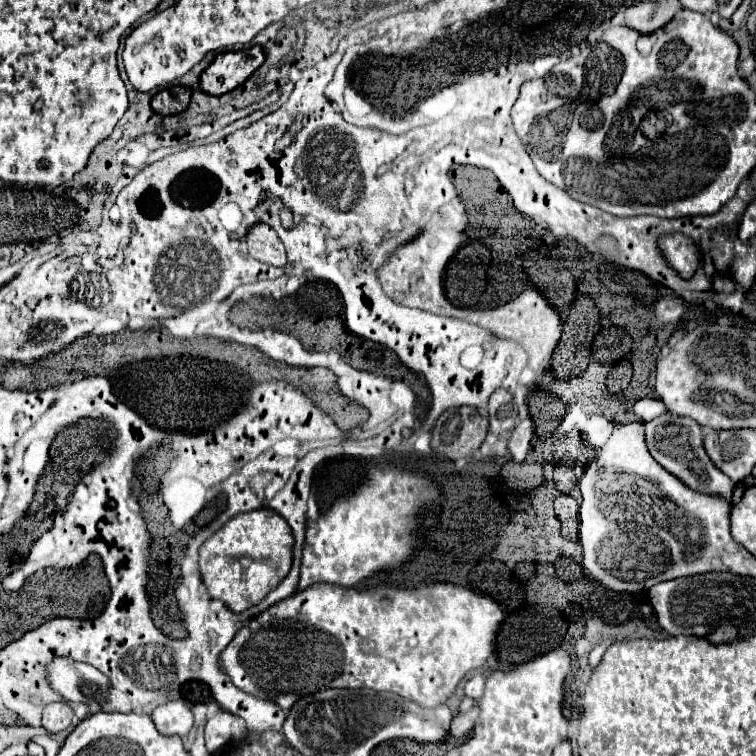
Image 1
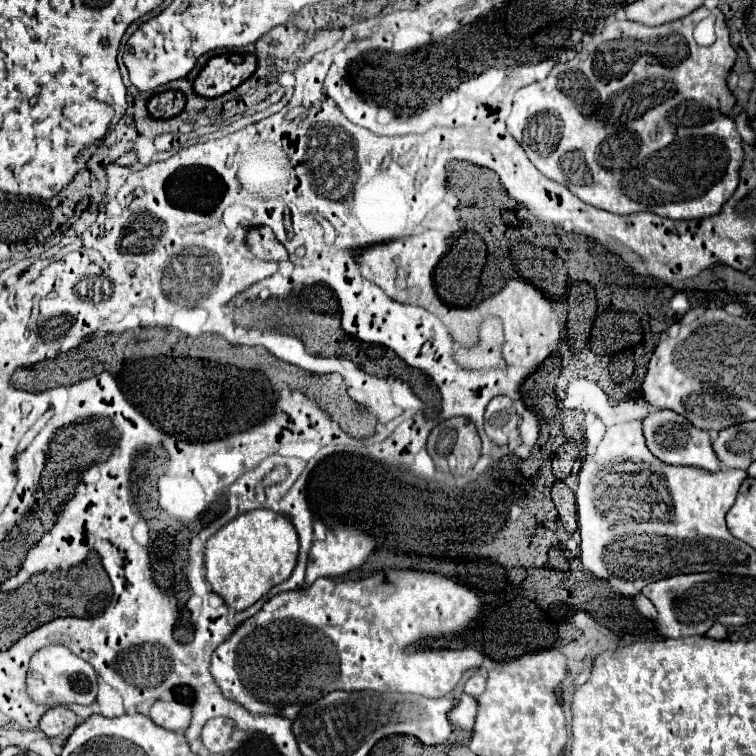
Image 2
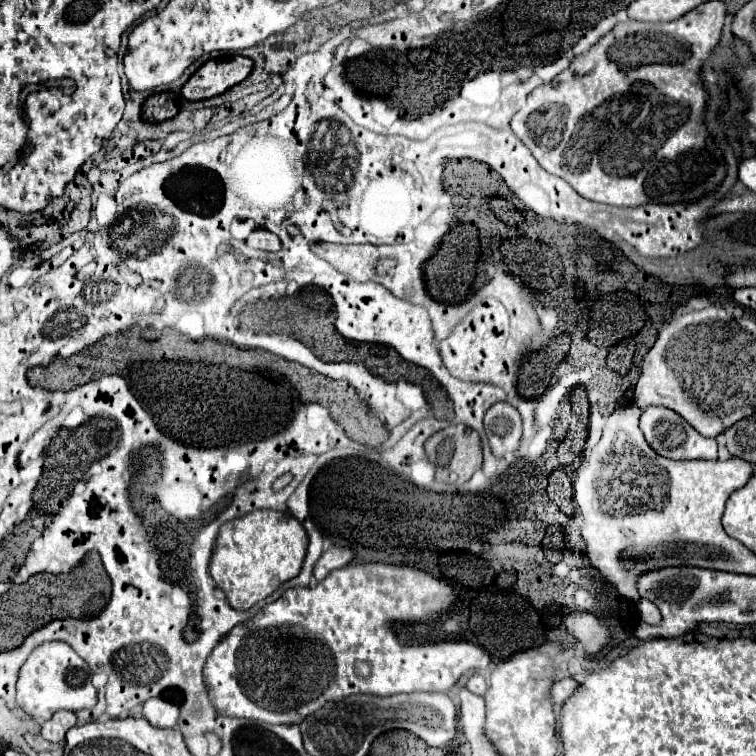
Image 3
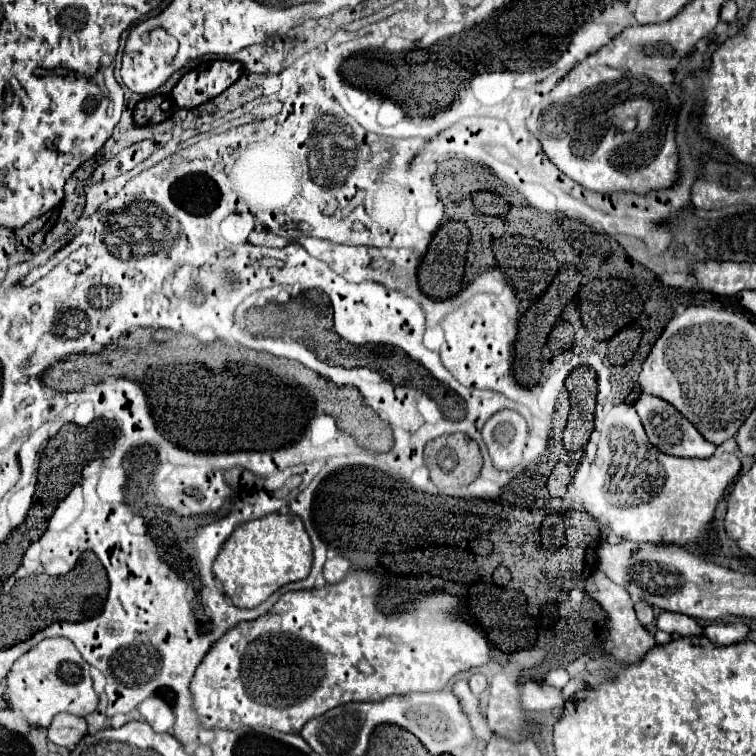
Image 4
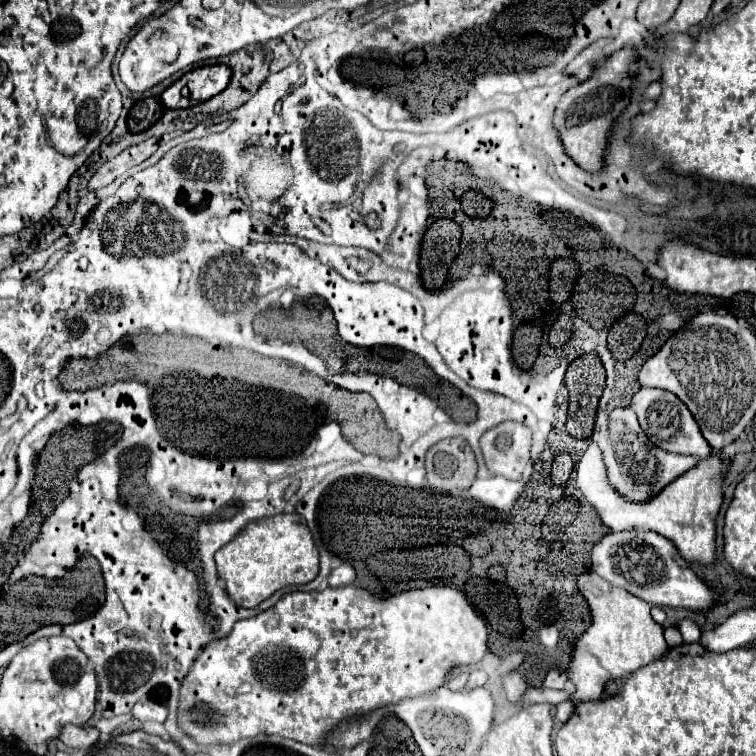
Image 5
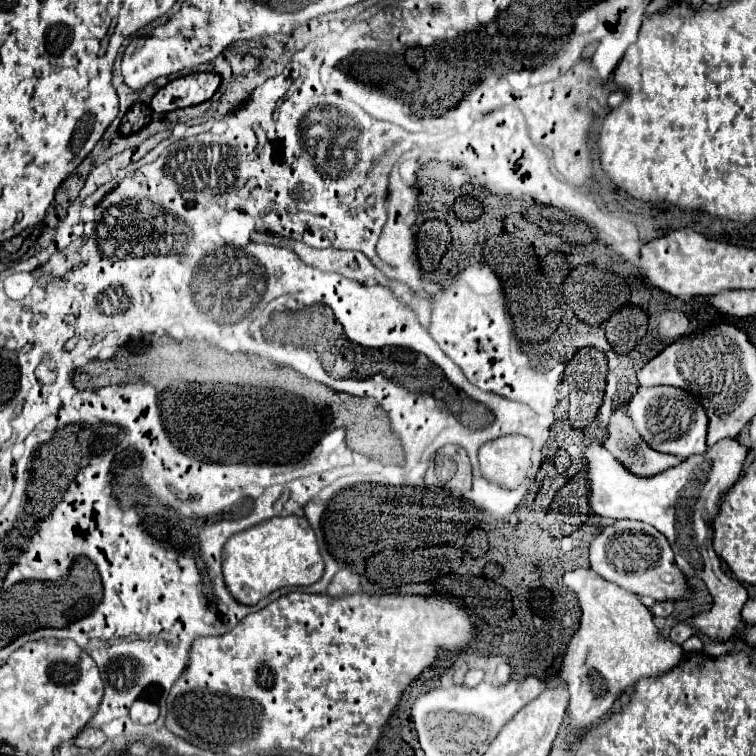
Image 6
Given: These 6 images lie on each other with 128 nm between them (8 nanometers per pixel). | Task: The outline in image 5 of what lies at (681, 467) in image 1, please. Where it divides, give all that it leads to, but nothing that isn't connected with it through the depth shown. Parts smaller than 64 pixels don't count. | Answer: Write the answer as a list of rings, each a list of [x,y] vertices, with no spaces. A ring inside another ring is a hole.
[[[642,387],[632,398],[630,408],[634,408],[642,430],[646,432],[646,436],[650,438],[650,442],[666,452],[674,452],[674,454],[688,454],[688,456],[696,456],[698,460],[706,458],[712,448],[708,448],[708,442],[704,440],[692,412],[688,408],[684,408],[684,402],[678,400],[676,394],[662,390],[659,388]]]

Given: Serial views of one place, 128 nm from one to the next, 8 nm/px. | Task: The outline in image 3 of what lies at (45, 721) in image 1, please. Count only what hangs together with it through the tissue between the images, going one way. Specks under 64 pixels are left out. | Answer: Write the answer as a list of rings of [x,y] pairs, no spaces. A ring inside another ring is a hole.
[[[60,710],[48,722],[42,724],[42,736],[54,744],[64,746],[66,744],[64,736],[72,726],[76,726],[76,714],[68,710]]]

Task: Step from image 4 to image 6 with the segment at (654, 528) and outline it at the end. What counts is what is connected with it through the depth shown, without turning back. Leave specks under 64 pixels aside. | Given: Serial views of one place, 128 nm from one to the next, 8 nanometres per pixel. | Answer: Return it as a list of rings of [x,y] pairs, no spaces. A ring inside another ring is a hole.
[[[616,410],[610,418],[604,448],[608,448],[608,452],[612,452],[628,470],[638,472],[638,476],[652,476],[682,462],[682,458],[678,456],[648,448],[648,444],[644,444],[640,434],[634,430],[632,420],[620,410]]]

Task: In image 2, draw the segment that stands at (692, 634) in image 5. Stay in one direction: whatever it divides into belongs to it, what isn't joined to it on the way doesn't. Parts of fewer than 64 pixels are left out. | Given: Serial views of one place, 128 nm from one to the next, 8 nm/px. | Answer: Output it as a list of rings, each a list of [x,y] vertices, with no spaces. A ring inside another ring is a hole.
[[[638,594],[636,598],[634,598],[634,608],[642,614],[642,616],[646,616],[648,620],[656,620],[656,608],[650,604],[650,600],[644,596],[644,594]]]

